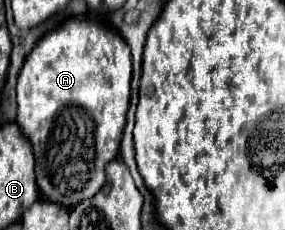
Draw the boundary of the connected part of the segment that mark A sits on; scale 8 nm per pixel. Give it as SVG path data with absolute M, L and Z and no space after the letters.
M70 17L56 29L46 34L42 40L38 40L38 44L32 48L32 52L28 54L22 72L18 76L18 86L16 86L16 104L18 104L18 112L16 112L16 124L20 126L24 138L28 138L28 142L32 144L34 150L34 158L36 158L36 182L40 192L54 204L60 204L64 208L72 208L78 202L82 202L84 198L94 196L106 178L106 164L112 162L118 156L120 150L120 140L122 140L122 132L126 126L126 112L128 112L128 104L130 104L130 78L132 78L132 58L130 58L130 46L124 42L124 38L110 30L104 28L102 24L98 24L87 17Z

